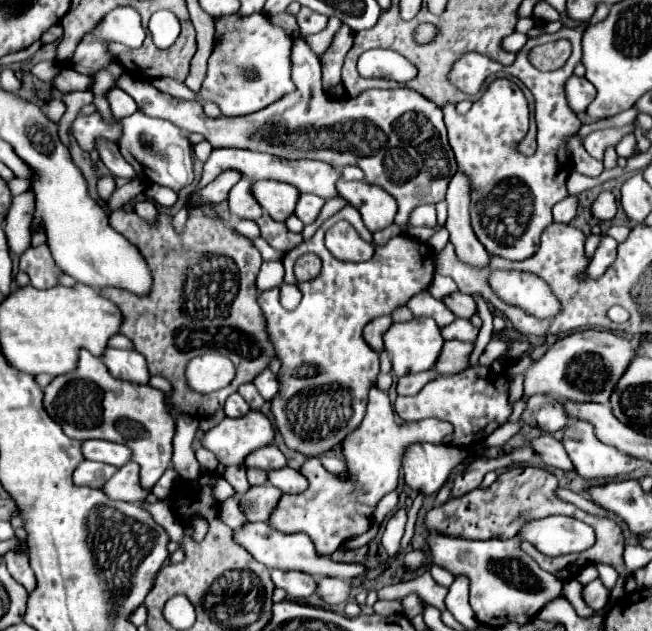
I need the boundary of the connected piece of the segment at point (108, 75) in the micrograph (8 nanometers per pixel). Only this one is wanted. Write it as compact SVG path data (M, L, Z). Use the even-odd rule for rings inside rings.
M110 62L106 68L100 68L98 72L92 74L92 84L90 84L90 92L94 94L92 104L102 112L102 116L106 120L112 120L112 112L108 106L108 90L116 86L116 78L122 74L122 66L118 62Z

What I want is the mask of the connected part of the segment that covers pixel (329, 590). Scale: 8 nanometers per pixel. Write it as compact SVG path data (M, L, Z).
M318 578L316 594L328 604L346 602L350 596L350 582L338 578Z

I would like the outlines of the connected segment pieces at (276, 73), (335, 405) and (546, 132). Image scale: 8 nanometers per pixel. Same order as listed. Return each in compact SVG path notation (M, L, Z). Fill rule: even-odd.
M232 14L232 18L216 20L216 38L220 42L212 50L212 56L208 60L208 74L200 92L192 92L186 84L172 78L158 78L152 84L178 100L214 102L224 116L246 116L258 112L268 104L280 100L286 92L296 89L291 80L292 38L286 36L282 28L272 26L264 14L252 14L248 18L238 18ZM244 68L256 68L258 80L248 80L238 74L238 70Z
M346 206L344 210L336 212L332 218L328 218L310 240L304 240L300 246L290 250L284 258L284 282L296 284L298 280L294 278L292 266L294 262L306 254L312 252L320 256L322 260L322 272L310 280L310 282L298 282L298 288L302 292L302 302L294 310L284 310L280 306L280 288L270 288L258 294L258 306L264 314L266 322L266 332L270 338L270 344L276 350L276 358L280 360L280 372L276 376L278 380L278 394L270 400L270 410L274 416L276 430L282 434L284 444L290 450L296 450L304 456L320 456L322 452L332 450L338 446L350 432L354 432L360 422L364 420L366 414L366 404L368 404L368 386L376 382L376 376L380 372L378 368L378 352L368 346L368 342L362 338L362 328L374 320L376 316L392 314L396 306L402 306L412 298L414 294L426 290L432 282L434 274L434 260L432 260L432 248L426 246L424 242L414 240L408 234L394 236L388 240L384 246L374 246L374 258L368 262L342 262L336 260L324 246L324 234L326 230L336 224L338 220L348 220L356 232L360 234L362 240L372 242L372 234L366 230L362 224L360 212L354 206Z
M582 22L576 28L560 28L556 34L544 34L538 38L528 40L528 46L524 46L524 50L518 52L516 62L510 66L508 74L518 78L534 96L534 104L536 104L536 124L538 124L538 150L534 156L526 158L520 156L516 152L516 144L526 136L526 116L528 116L528 104L526 98L522 96L522 90L510 82L510 80L494 80L486 92L482 94L480 100L476 100L472 104L472 108L464 114L458 116L454 112L454 106L446 106L444 108L444 122L448 128L448 138L450 138L450 146L454 150L454 156L458 165L458 170L464 172L470 180L470 222L472 222L472 230L478 236L480 244L488 250L488 254L492 256L502 256L506 260L526 260L532 254L536 254L536 250L540 248L540 234L546 230L546 226L550 226L554 222L552 218L552 206L560 200L564 200L568 196L566 192L566 178L570 174L570 158L566 154L565 140L570 134L576 133L580 129L580 120L577 115L568 106L566 94L564 94L564 84L566 80L572 76L574 66L580 62L582 58L582 36L586 32L586 28L590 26L590 22ZM566 38L572 42L572 56L566 60L566 64L554 72L540 72L536 70L530 62L528 62L528 54L532 52L532 48L546 44L546 42L554 42Z

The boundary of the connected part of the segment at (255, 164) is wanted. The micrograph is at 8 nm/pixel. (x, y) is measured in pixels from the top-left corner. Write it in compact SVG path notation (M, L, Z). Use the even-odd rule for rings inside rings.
M216 148L212 150L210 158L204 164L204 172L202 178L198 182L200 188L204 188L206 184L210 184L222 170L238 170L240 174L244 174L250 180L278 180L278 182L288 182L292 186L296 186L300 192L310 192L316 194L324 200L338 196L336 194L336 180L340 178L340 172L324 162L316 162L316 160L286 160L286 158L278 158L272 154L262 154L262 152L252 152L252 150L238 150L238 148Z

